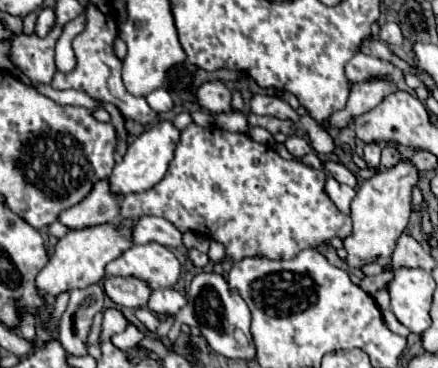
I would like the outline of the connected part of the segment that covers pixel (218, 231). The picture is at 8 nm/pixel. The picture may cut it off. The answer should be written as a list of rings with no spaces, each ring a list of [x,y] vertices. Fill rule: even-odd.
[[[191,123],[181,131],[179,147],[169,163],[165,177],[143,193],[125,195],[121,215],[139,219],[155,215],[171,221],[181,233],[195,231],[207,239],[215,239],[225,247],[225,259],[241,261],[245,257],[293,259],[303,249],[315,249],[333,237],[345,239],[351,235],[351,219],[333,205],[325,193],[325,171],[307,167],[299,161],[283,159],[271,145],[261,145],[245,133],[229,133],[219,127],[199,127]],[[253,159],[259,163],[255,165]]]

